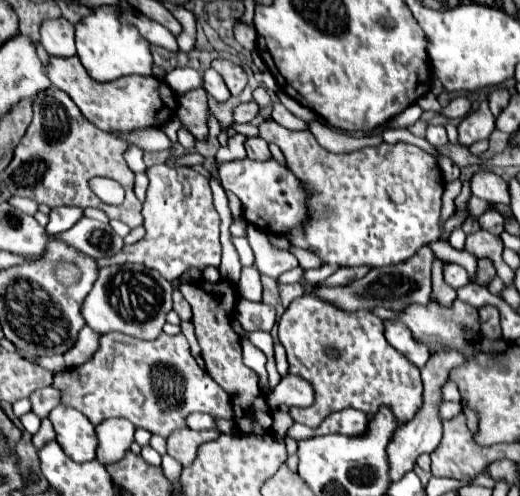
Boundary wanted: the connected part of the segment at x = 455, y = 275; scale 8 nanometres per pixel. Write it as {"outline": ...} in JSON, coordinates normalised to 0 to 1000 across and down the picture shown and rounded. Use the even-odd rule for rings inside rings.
{"outline":[[[860,532],[856,544],[852,544],[852,560],[875,585],[887,581],[887,577],[898,577],[906,569],[898,544],[890,536],[883,536],[883,532]]]}

